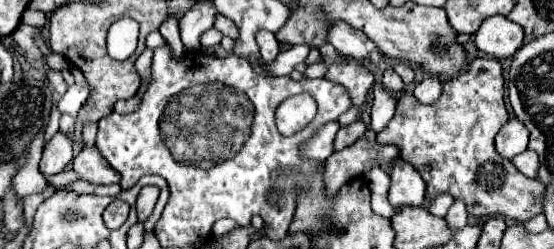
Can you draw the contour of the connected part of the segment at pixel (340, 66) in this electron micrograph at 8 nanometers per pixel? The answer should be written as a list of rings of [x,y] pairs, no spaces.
[[[341,55],[337,61],[333,61],[327,67],[325,79],[331,83],[341,83],[351,97],[351,109],[345,111],[345,115],[339,117],[339,125],[347,127],[349,123],[355,123],[361,119],[361,113],[367,105],[367,93],[373,85],[373,73],[365,69],[357,59],[349,59],[347,55]]]

